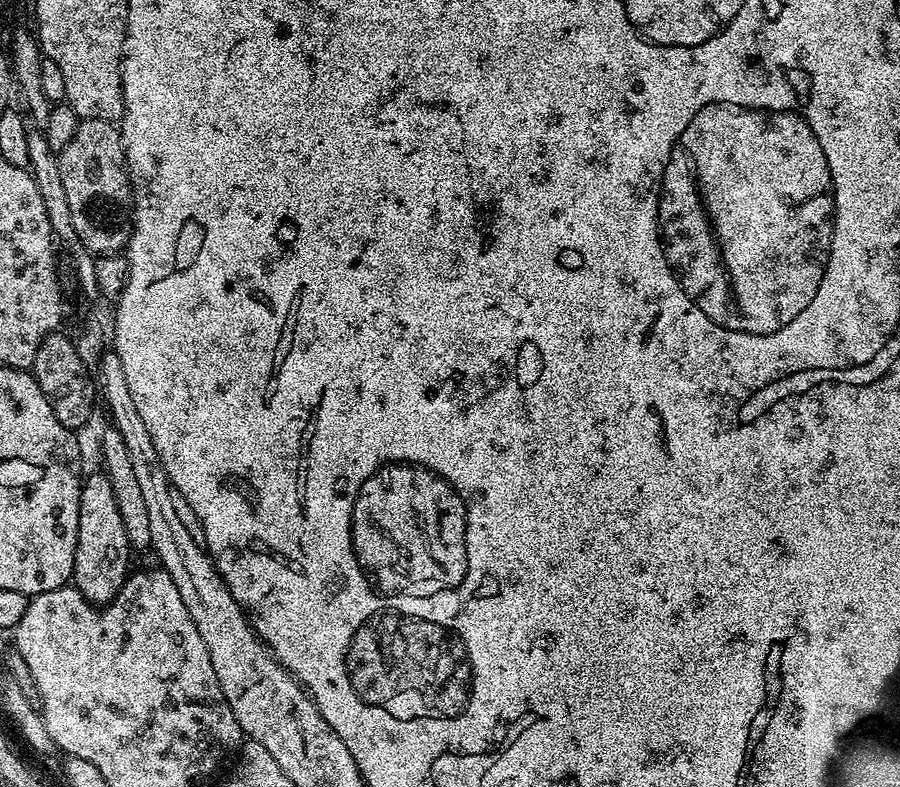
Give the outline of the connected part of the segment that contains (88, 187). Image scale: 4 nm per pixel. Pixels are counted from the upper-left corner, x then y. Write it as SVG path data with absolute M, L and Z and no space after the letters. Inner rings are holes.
M81 120L78 130L74 134L74 138L70 140L68 145L58 153L62 185L66 190L67 201L70 204L70 215L73 219L74 230L78 234L78 238L88 248L89 252L97 257L114 256L123 253L128 247L128 239L132 237L132 225L130 217L132 214L132 183L128 181L128 165L124 163L124 144L120 141L120 129L113 121L110 120Z

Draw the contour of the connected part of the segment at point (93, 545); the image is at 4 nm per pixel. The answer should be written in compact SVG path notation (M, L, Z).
M100 470L90 473L89 476L87 473L80 486L80 521L71 583L90 603L97 606L111 604L130 575L128 550L130 551L130 543L126 526L119 514L114 489L108 476Z

